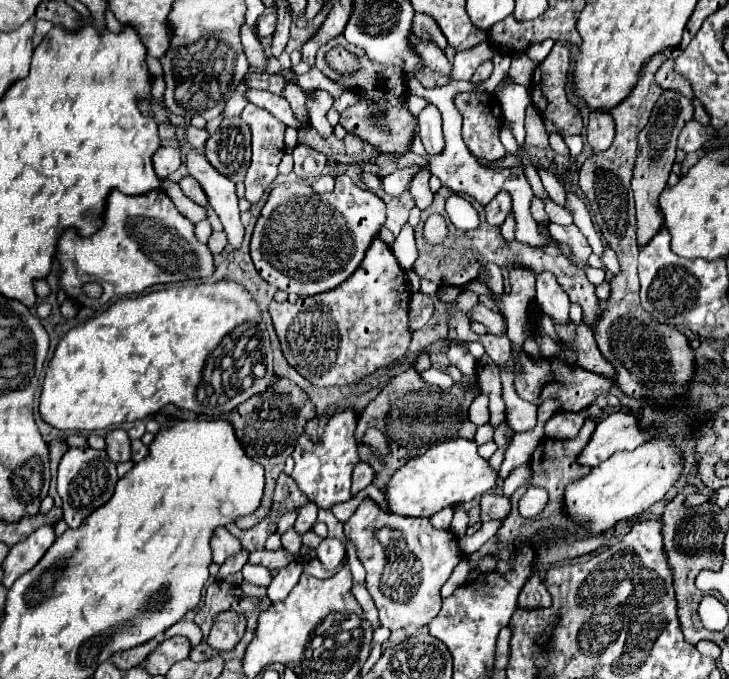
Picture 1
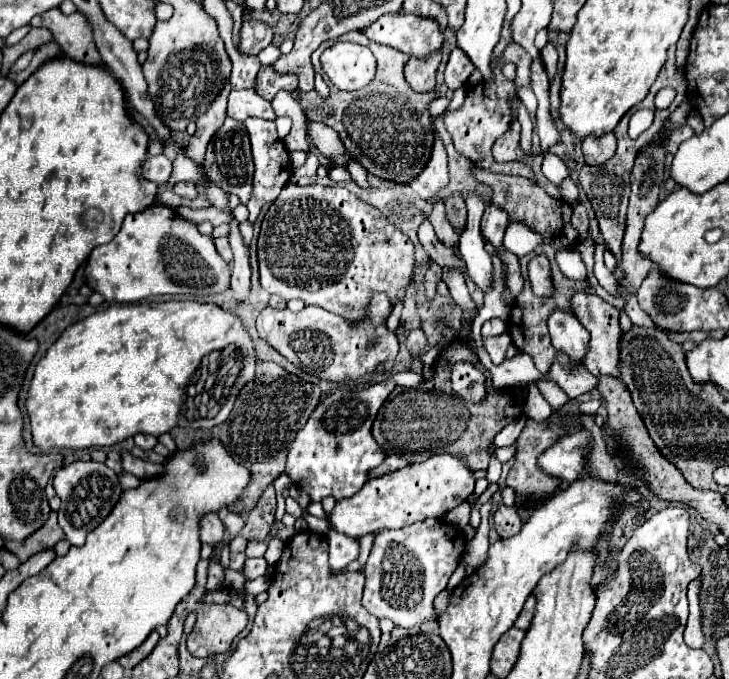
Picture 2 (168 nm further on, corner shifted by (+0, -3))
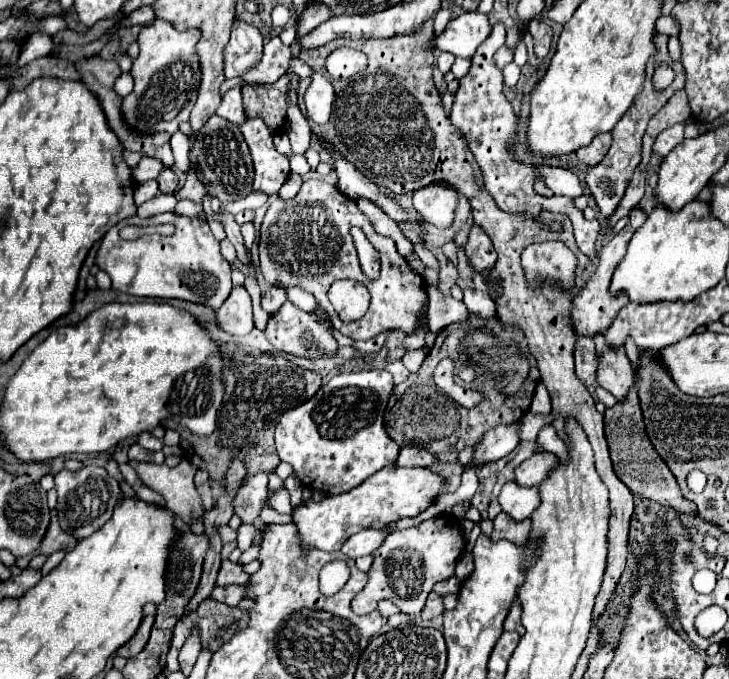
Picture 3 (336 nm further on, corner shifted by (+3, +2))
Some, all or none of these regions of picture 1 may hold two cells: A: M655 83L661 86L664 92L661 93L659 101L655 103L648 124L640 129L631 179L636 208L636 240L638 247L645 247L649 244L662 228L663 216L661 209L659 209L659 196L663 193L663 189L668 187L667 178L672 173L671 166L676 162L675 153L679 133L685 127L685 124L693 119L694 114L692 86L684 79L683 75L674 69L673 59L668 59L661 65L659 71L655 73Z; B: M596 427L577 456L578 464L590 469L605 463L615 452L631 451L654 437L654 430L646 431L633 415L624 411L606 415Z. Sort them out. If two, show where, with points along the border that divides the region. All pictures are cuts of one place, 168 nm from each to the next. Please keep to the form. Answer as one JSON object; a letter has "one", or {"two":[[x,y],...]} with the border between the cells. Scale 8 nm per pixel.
{"A":{"two":[[664,91],[666,89],[673,89],[691,99]]},"B":"one"}

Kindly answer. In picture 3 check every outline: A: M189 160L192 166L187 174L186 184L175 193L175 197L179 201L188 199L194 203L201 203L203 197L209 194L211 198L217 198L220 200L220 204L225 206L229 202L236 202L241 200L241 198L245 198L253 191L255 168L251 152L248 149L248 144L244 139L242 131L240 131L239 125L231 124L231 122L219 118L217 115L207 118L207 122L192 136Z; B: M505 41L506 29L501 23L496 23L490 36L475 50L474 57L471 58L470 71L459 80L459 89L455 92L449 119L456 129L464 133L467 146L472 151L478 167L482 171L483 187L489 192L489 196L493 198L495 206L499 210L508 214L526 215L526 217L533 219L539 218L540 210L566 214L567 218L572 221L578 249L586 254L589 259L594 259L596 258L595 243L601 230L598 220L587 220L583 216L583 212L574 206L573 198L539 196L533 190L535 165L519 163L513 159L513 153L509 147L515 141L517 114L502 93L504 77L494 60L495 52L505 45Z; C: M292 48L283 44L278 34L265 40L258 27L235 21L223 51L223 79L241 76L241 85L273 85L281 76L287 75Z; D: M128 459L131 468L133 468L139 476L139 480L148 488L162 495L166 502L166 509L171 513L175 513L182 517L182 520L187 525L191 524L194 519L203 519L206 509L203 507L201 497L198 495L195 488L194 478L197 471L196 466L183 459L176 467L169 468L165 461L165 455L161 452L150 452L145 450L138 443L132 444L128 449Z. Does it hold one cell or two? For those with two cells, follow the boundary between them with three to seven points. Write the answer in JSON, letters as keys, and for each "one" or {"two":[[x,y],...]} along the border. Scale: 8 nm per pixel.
{"A":{"two":[[192,165],[198,173],[198,178],[207,193]]},"B":"one","C":{"two":[[266,40],[263,43],[261,58],[242,76]]},"D":{"two":[[129,461],[146,462],[162,463]]}}

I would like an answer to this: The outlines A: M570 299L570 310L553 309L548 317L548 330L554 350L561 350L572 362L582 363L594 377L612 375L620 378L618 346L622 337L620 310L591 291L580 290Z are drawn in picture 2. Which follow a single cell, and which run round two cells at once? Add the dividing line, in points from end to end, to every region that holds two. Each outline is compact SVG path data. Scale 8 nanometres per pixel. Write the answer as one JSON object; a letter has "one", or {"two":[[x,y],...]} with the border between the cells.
{"A":{"two":[[569,311],[576,316],[589,336],[581,362]]}}

